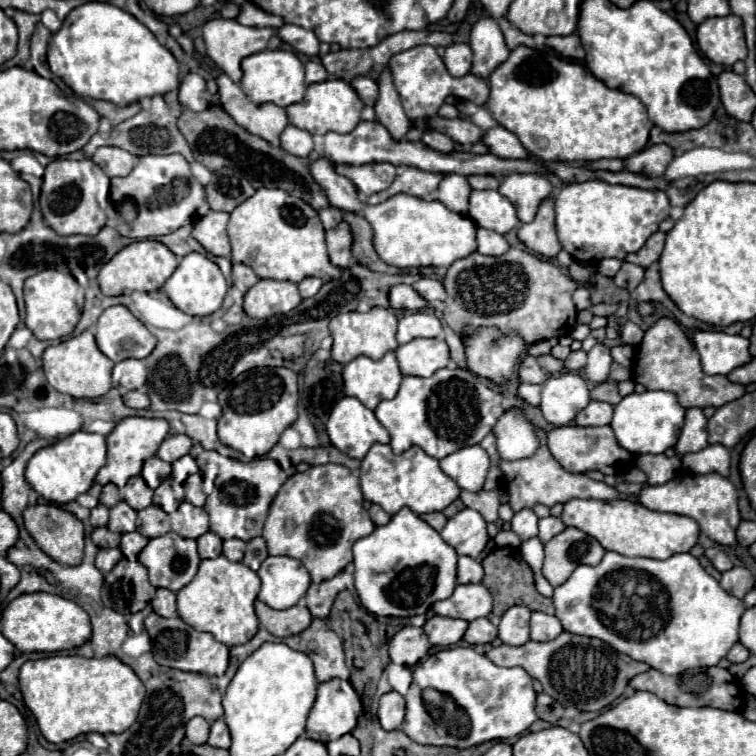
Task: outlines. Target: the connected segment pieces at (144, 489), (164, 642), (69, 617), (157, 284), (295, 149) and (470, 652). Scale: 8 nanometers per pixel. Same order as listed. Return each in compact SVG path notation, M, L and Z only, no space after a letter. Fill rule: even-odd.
M133 476L123 488L121 488L121 498L125 502L129 502L129 506L133 506L133 510L143 510L147 506L151 506L151 498L153 498L153 490L149 486L145 486L145 480L141 476Z
M151 612L145 618L145 628L153 642L153 656L161 666L185 670L185 672L199 672L209 676L223 676L229 665L229 648L221 642L217 642L207 632L197 632L189 624L185 624L179 616L173 618L161 618L159 614Z
M33 592L21 594L9 602L1 616L1 632L19 652L57 652L83 646L91 638L91 622L87 612L73 600L57 594Z
M141 240L125 246L119 250L101 270L99 270L99 286L105 296L121 296L121 294L131 294L135 290L139 292L153 292L159 290L167 278L175 272L179 260L177 256L161 242L157 240Z
M289 124L281 134L281 148L293 156L307 156L313 150L313 138L309 132Z
M473 646L445 648L415 668L409 694L405 694L407 714L401 730L417 744L455 748L513 738L537 720L535 696L531 676L521 666L497 666ZM425 688L433 688L449 696L449 700L441 700L441 704L427 702L423 698Z

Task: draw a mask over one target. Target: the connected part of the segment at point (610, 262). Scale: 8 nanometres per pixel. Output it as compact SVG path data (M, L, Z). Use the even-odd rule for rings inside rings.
M607 258L599 261L597 271L607 277L613 278L620 270L623 261L616 258Z

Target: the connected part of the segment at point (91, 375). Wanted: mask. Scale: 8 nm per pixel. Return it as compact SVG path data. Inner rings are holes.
M89 330L69 340L63 340L57 346L49 346L43 352L43 372L47 376L47 382L55 390L69 394L73 398L91 400L91 398L99 398L107 394L111 390L111 370L113 370L113 362L109 362L109 358L105 358L101 350L97 350L95 338Z

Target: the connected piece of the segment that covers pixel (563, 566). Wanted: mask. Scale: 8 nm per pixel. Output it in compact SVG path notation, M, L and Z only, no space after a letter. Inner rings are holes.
M565 528L545 544L543 576L551 586L561 586L579 564L599 564L605 548L577 528Z

